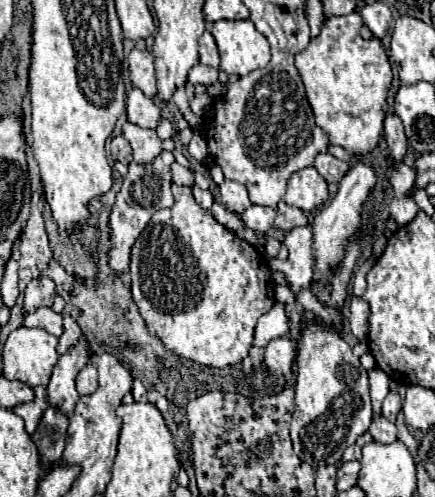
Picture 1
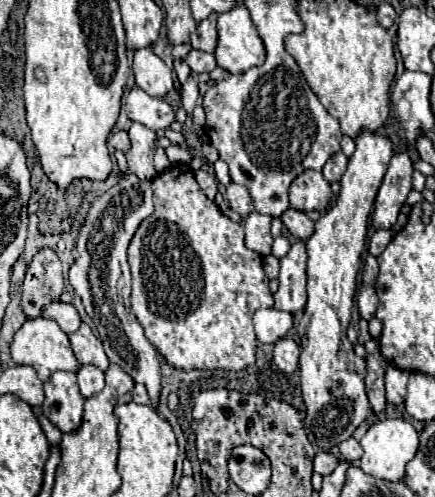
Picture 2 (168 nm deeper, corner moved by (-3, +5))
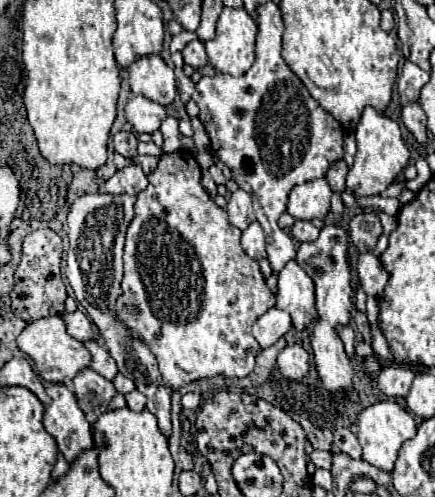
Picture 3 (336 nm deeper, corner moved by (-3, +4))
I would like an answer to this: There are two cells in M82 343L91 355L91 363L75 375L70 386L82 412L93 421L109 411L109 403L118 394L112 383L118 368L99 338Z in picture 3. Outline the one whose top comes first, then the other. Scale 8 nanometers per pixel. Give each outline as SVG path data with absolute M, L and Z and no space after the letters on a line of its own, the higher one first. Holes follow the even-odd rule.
M90 339L82 341L88 354L91 355L91 363L88 368L95 370L104 376L106 380L112 381L118 373L118 368L115 360L111 358L109 351L100 339Z
M91 368L78 372L70 386L82 412L91 421L99 419L101 414L108 412L109 403L113 396L118 394L112 381L106 380L104 376Z

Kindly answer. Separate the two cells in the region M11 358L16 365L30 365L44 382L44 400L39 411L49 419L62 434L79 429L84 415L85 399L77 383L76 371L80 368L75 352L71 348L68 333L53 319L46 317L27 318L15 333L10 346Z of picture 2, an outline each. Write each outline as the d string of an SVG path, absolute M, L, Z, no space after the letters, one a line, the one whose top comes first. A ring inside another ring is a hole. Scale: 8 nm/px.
M43 316L35 319L27 318L13 337L10 353L16 365L30 365L31 368L34 368L42 382L47 382L55 371L76 373L80 368L75 352L71 348L68 333L65 333L56 321Z
M59 370L44 382L44 400L39 411L62 434L73 433L83 420L84 402L76 373Z

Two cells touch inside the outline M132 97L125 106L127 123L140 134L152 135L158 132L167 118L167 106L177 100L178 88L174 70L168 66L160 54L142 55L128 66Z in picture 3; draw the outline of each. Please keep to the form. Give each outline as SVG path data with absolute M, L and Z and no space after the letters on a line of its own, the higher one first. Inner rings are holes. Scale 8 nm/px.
M160 54L142 55L128 66L133 95L147 96L164 107L177 100L174 70Z
M132 95L125 106L127 123L140 134L158 132L167 118L167 108L142 95Z

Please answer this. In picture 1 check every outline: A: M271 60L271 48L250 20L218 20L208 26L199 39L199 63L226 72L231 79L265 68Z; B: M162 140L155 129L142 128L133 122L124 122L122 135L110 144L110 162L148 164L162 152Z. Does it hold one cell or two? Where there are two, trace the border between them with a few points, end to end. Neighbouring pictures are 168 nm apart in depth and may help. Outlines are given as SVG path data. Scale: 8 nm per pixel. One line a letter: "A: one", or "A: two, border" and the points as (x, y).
A: two, border (208, 29), (219, 55), (219, 68)
B: two, border (123, 134), (131, 148), (133, 161)

